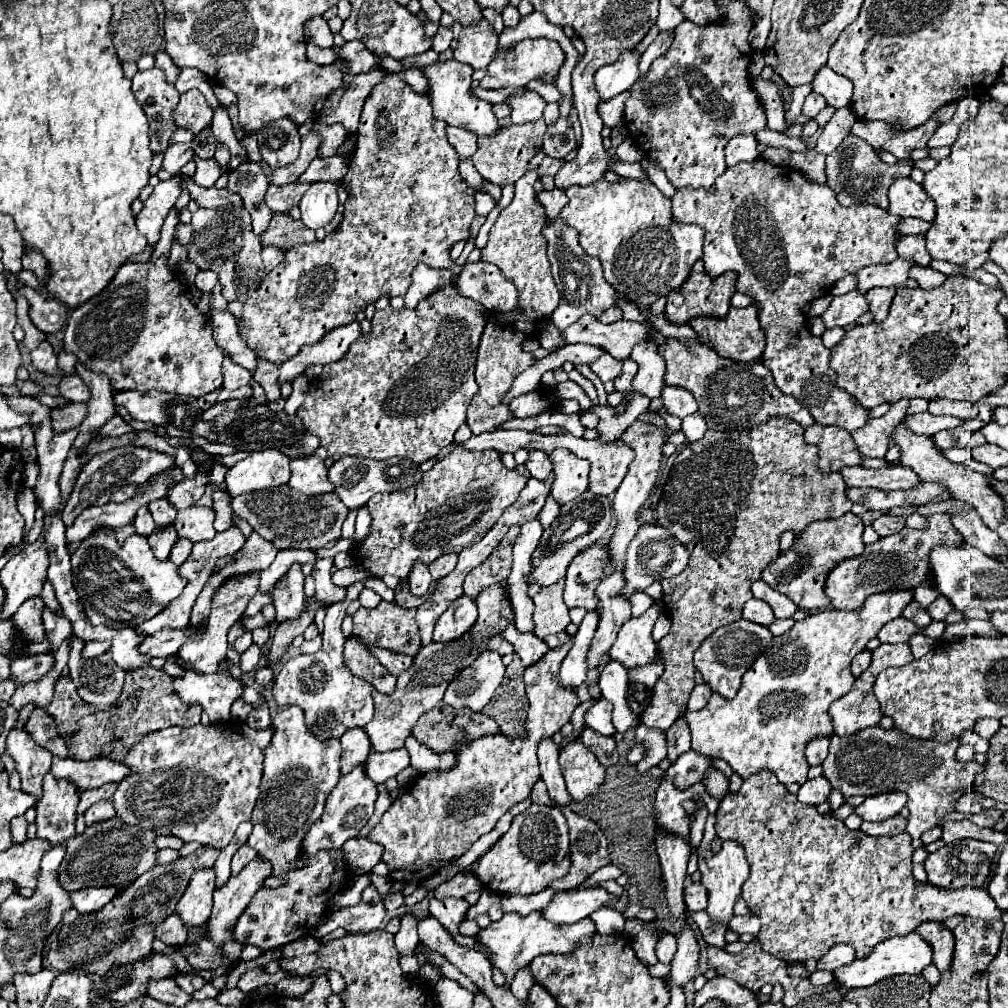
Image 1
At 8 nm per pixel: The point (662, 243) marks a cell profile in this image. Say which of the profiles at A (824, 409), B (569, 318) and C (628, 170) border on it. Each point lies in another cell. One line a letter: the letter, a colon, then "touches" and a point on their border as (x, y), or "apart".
A: touches (689, 223)
B: touches (580, 245)
C: touches (635, 180)

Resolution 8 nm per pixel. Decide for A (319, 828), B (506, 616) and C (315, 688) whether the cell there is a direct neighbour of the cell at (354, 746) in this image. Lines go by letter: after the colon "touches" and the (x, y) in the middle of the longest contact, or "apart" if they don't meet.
A: touches (353, 766)
B: touches (368, 738)
C: touches (349, 728)

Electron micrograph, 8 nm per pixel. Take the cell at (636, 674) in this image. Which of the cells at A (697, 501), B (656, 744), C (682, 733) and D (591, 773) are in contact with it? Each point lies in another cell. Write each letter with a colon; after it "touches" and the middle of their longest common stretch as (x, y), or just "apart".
A: touches (660, 677)
B: apart
C: apart
D: apart

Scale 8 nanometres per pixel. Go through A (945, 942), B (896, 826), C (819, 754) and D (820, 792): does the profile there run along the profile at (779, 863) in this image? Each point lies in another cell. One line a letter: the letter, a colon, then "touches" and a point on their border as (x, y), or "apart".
A: touches (929, 921)
B: touches (880, 835)
C: apart
D: touches (803, 802)

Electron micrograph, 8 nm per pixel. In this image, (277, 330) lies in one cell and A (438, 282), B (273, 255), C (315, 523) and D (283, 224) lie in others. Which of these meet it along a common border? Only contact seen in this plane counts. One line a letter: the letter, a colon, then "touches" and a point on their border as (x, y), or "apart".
A: touches (428, 266)
B: touches (278, 263)
C: apart
D: touches (300, 243)

